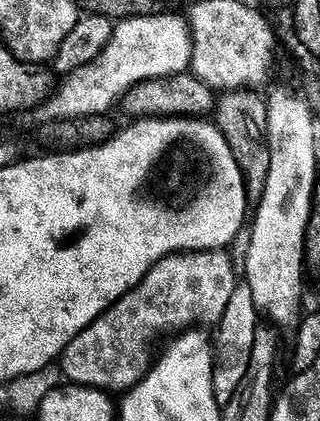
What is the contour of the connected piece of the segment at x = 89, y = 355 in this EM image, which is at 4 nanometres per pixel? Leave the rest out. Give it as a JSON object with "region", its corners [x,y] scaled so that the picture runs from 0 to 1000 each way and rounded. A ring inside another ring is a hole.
{"region":[[[666,596],[503,615],[438,675],[200,829],[188,853],[197,898],[241,922],[384,936],[456,888],[469,867],[463,827],[484,815],[488,791],[559,796],[616,777],[650,777],[638,772],[684,774],[719,701],[731,701],[744,682],[744,639],[725,632],[713,606],[700,596]]]}

